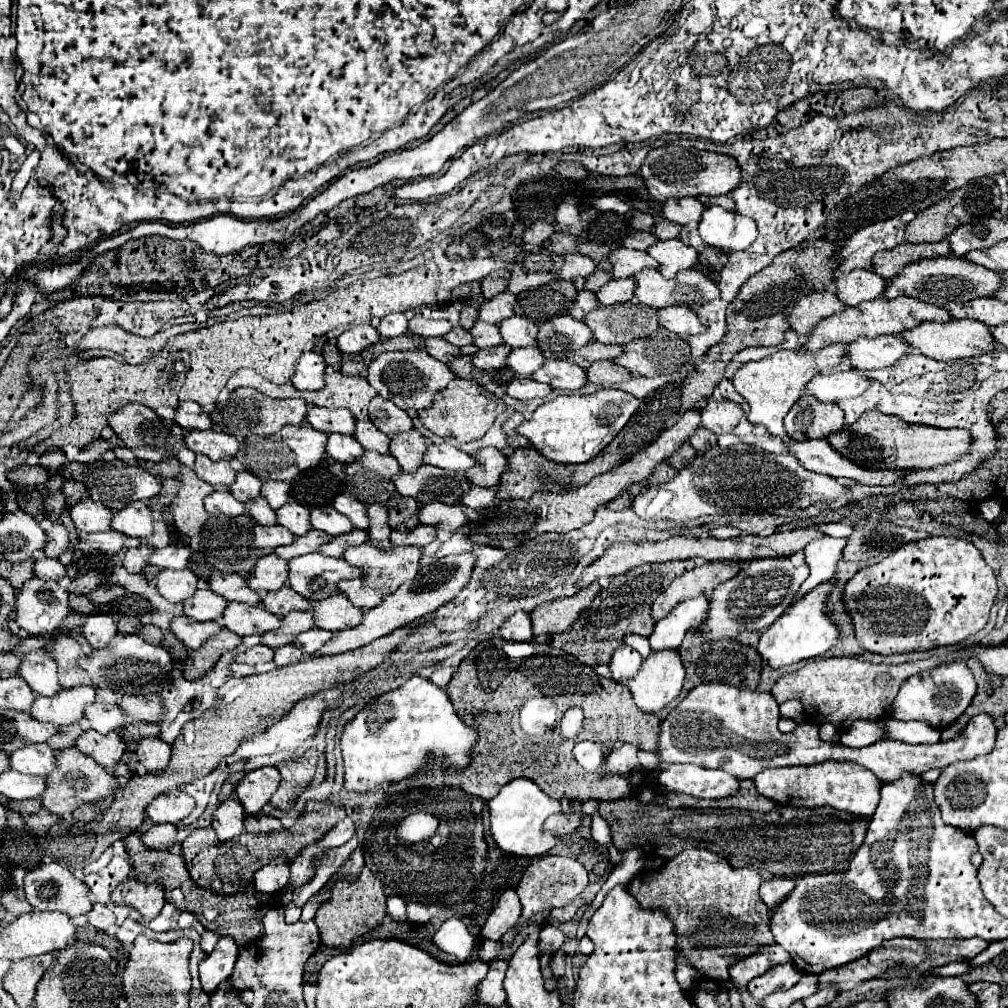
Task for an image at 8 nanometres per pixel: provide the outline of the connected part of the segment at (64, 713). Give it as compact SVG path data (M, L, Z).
M80 685L72 689L62 689L54 697L36 697L30 715L42 723L52 723L56 727L80 723L84 719L84 705L90 705L94 701L94 687Z

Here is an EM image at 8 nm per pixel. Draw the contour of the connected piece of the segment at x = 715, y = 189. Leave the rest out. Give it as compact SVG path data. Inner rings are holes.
M666 145L660 149L652 149L640 171L648 191L658 201L668 201L672 197L718 197L730 193L740 183L740 167L730 155L698 151L698 149L682 149L676 145Z

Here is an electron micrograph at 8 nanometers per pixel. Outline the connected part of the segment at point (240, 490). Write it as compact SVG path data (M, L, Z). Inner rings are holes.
M242 471L242 473L236 475L236 481L232 483L230 493L238 501L248 503L248 501L252 501L252 497L258 497L260 495L260 489L262 489L262 481L256 475L252 475L248 471Z

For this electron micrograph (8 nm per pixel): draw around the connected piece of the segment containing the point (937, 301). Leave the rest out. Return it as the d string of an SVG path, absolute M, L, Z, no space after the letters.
M936 257L936 259L922 259L916 263L910 263L906 269L902 269L896 279L888 281L884 297L894 299L900 295L906 295L906 297L916 297L934 305L948 305L952 301L966 303L976 297L994 297L1002 281L1004 277L1000 273L984 269L982 265L976 265L972 261L958 259L958 257Z

